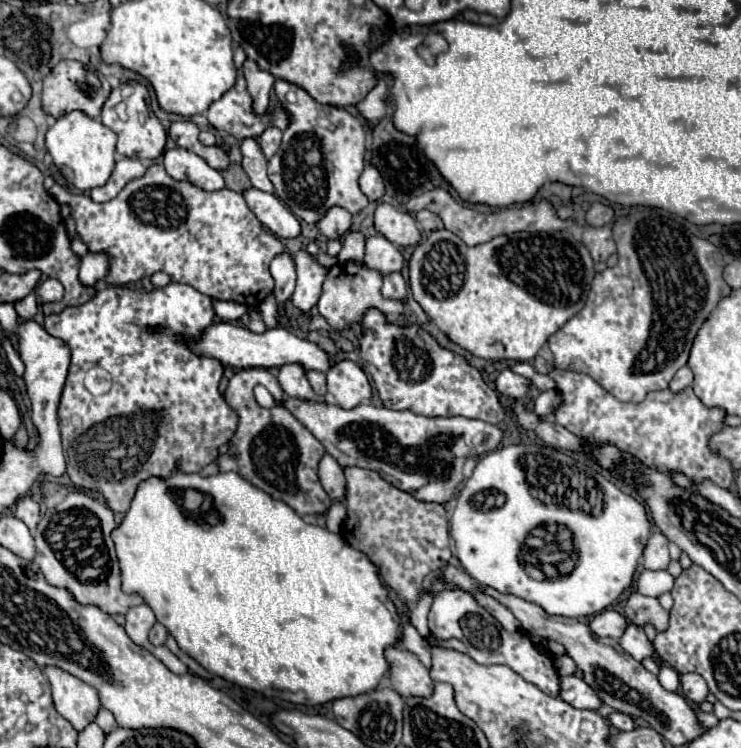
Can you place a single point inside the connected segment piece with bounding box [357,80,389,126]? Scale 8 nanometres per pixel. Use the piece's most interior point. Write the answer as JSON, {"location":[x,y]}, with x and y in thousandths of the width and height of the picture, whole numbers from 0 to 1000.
{"location":[503,144]}

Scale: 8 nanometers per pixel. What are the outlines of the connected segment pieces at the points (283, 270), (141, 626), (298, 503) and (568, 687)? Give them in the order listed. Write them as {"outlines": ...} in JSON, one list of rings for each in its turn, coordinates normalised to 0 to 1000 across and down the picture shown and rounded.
{"outlines":[[[[390,337],[374,340],[366,348],[366,369],[371,374],[371,388],[368,393],[374,396],[377,409],[385,406],[387,398],[393,398],[395,385],[398,385],[398,350]]],[[[188,807],[188,810],[182,810],[182,813],[177,813],[177,816],[171,818],[169,829],[171,829],[169,845],[174,848],[174,853],[177,853],[185,864],[190,864],[190,866],[196,866],[196,869],[204,869],[206,864],[204,864],[204,858],[198,856],[198,848],[201,848],[201,842],[204,842],[204,837],[209,834],[209,821],[206,821],[206,816],[204,816],[198,807]]],[[[336,492],[317,497],[317,503],[309,508],[309,516],[304,521],[304,537],[323,556],[323,572],[312,586],[312,599],[323,604],[323,612],[312,612],[306,607],[296,610],[290,615],[296,620],[296,628],[320,631],[333,644],[358,655],[368,666],[387,671],[404,690],[441,684],[447,668],[428,639],[428,623],[439,602],[425,588],[425,583],[379,540],[368,543],[366,548],[352,545],[341,529],[341,519],[347,513],[355,513],[374,535],[382,535],[382,524],[374,513],[374,505],[360,495]]],[[[757,904],[754,906],[754,933],[768,939],[776,947],[806,949],[811,944],[808,930],[779,904]]]]}

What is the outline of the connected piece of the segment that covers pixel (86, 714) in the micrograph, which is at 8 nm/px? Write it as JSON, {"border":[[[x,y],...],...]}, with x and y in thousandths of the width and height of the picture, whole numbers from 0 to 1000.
{"border":[[[61,890],[58,898],[66,906],[74,949],[99,968],[101,976],[112,976],[128,963],[134,949],[134,928],[126,917],[96,904],[77,890]]]}

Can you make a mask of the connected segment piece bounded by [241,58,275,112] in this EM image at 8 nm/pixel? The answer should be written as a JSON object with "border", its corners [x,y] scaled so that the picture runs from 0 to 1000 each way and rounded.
{"border":[[[336,78],[328,83],[325,94],[328,94],[328,102],[333,107],[333,118],[341,128],[344,150],[358,150],[360,142],[363,142],[363,123],[368,118],[371,104],[360,94],[352,94],[347,88],[347,83],[341,83]]]}

